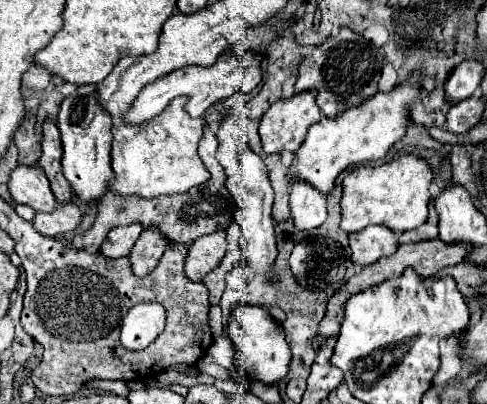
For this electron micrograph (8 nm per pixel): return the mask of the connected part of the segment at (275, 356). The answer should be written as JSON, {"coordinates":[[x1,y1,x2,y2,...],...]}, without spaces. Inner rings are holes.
{"coordinates":[[238,303,228,321,228,335,236,349,236,369,248,379,260,379,264,383,276,383,286,377,290,363,290,347,284,335,284,329,276,323,276,319,268,313,268,309,260,305]]}

